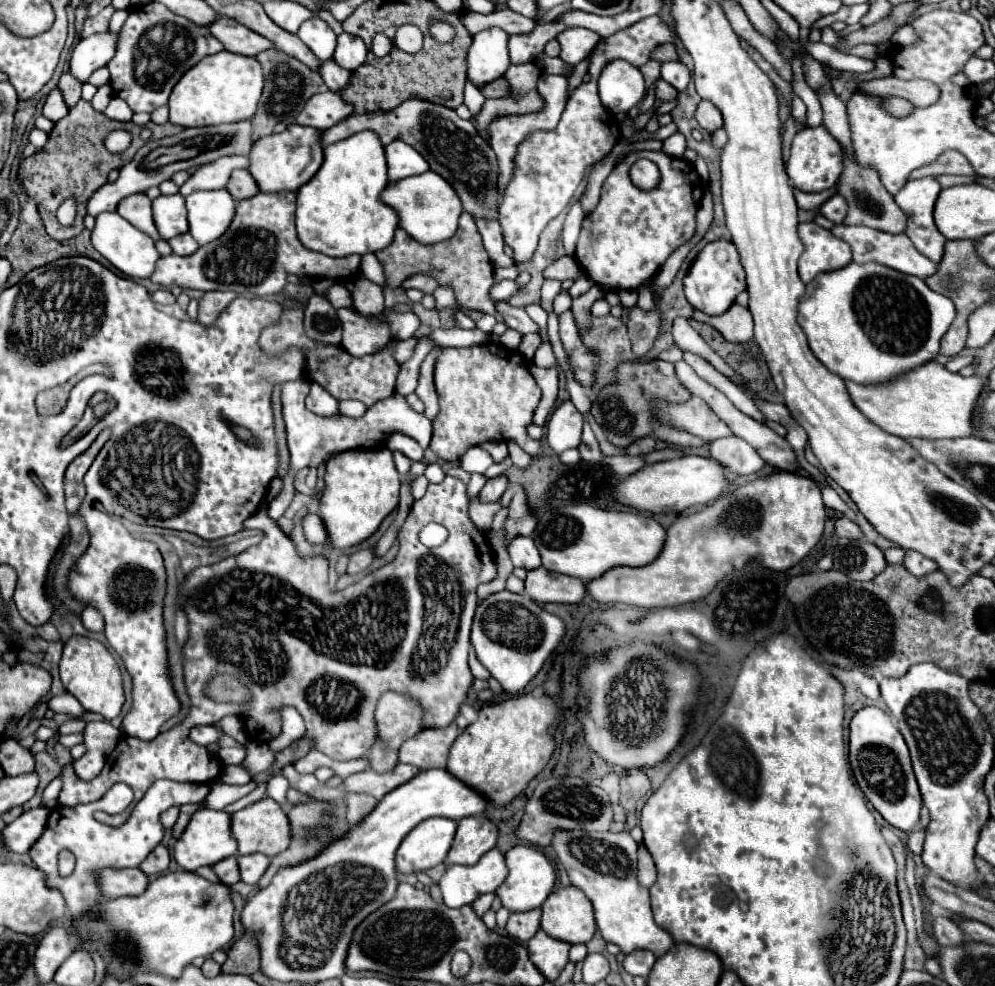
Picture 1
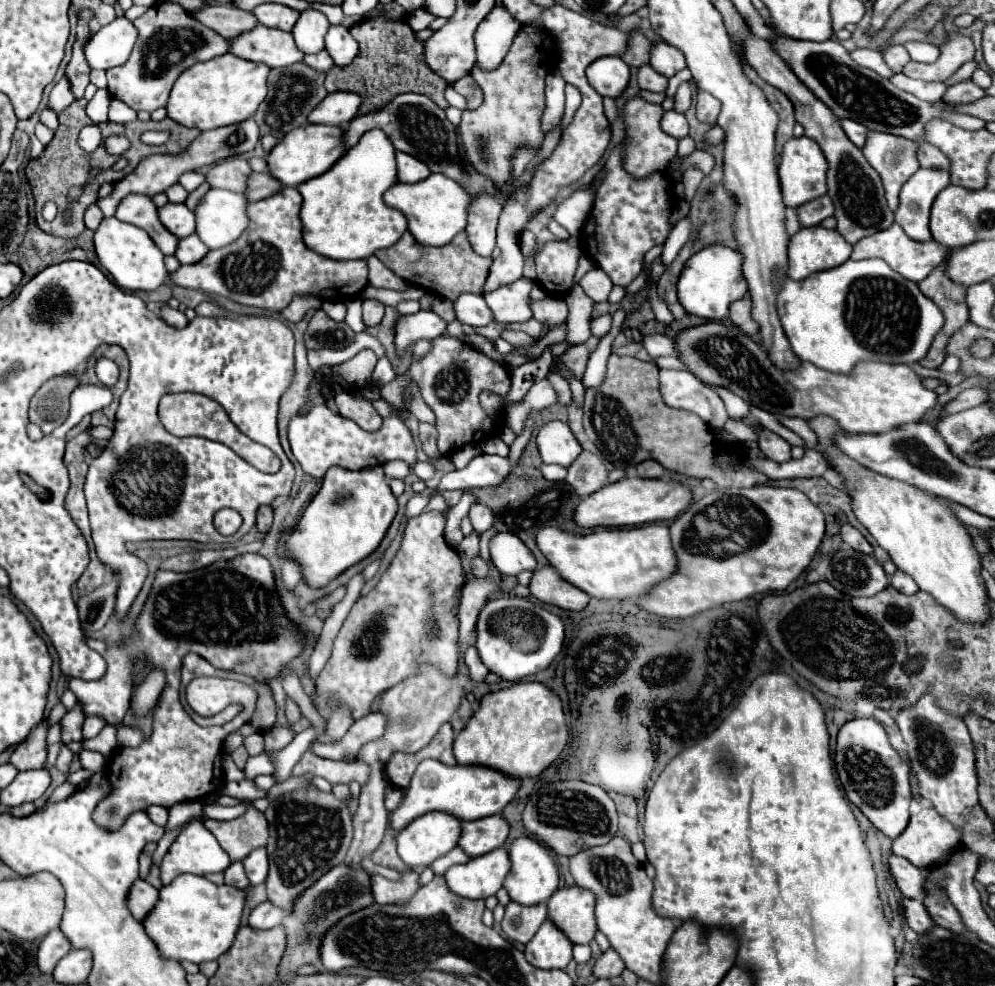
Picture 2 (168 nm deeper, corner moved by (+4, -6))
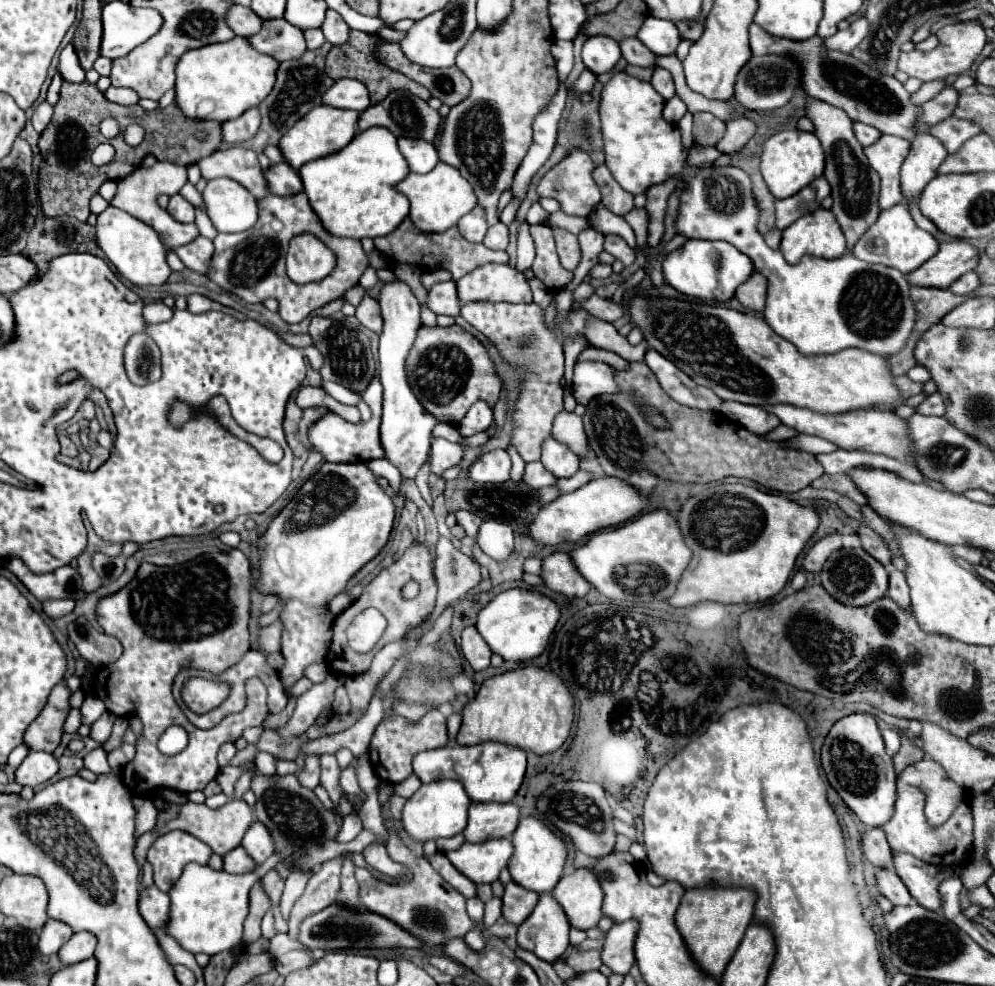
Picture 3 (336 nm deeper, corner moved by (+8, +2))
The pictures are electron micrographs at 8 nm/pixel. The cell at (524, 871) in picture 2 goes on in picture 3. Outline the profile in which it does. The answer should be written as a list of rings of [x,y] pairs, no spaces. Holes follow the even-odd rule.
[[[525,817],[521,819],[519,827],[513,833],[513,845],[515,851],[513,857],[509,859],[509,871],[513,881],[537,893],[551,891],[563,875],[563,867],[567,859],[567,843],[561,837],[557,837],[541,819]]]

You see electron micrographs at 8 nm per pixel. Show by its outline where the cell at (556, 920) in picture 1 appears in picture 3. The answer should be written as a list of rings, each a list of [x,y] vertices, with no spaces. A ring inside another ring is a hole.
[[[581,867],[571,875],[565,875],[553,889],[553,895],[561,903],[571,927],[575,929],[587,931],[595,927],[603,917],[603,889],[589,867]]]

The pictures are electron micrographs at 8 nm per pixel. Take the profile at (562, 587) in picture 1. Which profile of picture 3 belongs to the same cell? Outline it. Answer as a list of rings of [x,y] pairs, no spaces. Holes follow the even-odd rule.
[[[555,551],[547,559],[543,559],[541,577],[549,589],[565,597],[585,597],[591,589],[587,579],[577,571],[569,553],[561,553],[561,551]]]

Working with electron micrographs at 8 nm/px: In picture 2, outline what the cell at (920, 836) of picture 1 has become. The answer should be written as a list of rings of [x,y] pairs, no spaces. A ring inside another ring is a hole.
[[[925,807],[911,815],[907,829],[893,841],[893,853],[925,871],[957,843],[959,831],[949,821],[943,821],[935,809]]]

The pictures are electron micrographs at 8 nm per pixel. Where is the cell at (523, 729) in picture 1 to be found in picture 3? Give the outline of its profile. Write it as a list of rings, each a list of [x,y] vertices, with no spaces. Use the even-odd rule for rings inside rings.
[[[535,665],[519,667],[513,671],[505,671],[501,675],[495,675],[481,685],[475,699],[469,701],[463,709],[463,723],[461,723],[461,729],[457,735],[457,743],[459,745],[475,745],[485,739],[487,741],[497,739],[497,741],[515,745],[519,749],[535,751],[537,755],[545,755],[545,753],[557,751],[567,741],[567,737],[571,733],[573,717],[575,717],[573,695],[567,689],[567,685],[561,681],[559,675],[555,675],[553,671],[545,671],[541,667],[535,667]]]

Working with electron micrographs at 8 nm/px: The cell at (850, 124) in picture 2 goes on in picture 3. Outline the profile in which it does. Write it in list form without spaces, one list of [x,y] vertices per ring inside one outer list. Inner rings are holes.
[[[855,123],[853,131],[855,131],[855,135],[857,135],[857,139],[863,147],[873,145],[881,137],[881,133],[875,127],[869,127],[869,125],[863,125],[863,123]]]

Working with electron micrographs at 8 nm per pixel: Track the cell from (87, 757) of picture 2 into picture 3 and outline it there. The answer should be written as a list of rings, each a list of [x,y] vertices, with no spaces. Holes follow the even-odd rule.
[[[105,711],[105,713],[91,725],[91,733],[89,737],[101,744],[105,743],[111,735],[116,719],[116,715],[109,711]]]

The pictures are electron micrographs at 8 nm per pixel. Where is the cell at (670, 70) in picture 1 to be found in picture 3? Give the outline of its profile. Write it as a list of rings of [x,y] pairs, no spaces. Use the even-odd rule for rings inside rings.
[[[649,15],[645,19],[645,23],[641,25],[641,29],[637,33],[637,39],[645,47],[649,47],[655,55],[671,55],[671,53],[675,53],[679,41],[681,41],[679,31],[677,31],[673,21],[657,19],[653,15]]]

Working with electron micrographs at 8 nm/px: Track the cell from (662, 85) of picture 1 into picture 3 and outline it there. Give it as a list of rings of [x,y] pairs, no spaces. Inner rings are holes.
[[[625,37],[619,41],[621,53],[631,65],[639,67],[653,67],[655,65],[655,55],[637,39],[637,37]]]

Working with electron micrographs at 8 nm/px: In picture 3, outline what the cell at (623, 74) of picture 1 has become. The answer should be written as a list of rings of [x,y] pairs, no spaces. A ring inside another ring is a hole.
[[[591,35],[583,43],[581,57],[589,71],[601,75],[615,67],[615,63],[621,59],[621,49],[619,43],[607,35]]]

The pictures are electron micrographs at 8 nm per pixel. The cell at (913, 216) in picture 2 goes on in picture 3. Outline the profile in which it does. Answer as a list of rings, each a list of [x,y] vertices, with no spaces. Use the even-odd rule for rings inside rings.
[[[919,133],[911,141],[911,151],[901,167],[903,197],[909,203],[917,199],[923,187],[937,175],[937,167],[947,157],[947,149],[931,133]]]

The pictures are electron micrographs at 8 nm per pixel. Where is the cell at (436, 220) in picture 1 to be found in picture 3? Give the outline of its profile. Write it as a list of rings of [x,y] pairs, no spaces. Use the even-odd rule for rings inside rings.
[[[437,163],[435,169],[427,175],[415,175],[409,173],[399,185],[397,189],[401,193],[407,195],[407,199],[411,201],[411,213],[409,217],[413,219],[415,227],[425,231],[425,233],[441,233],[453,225],[457,225],[459,217],[463,217],[465,213],[469,213],[477,201],[475,201],[475,193],[469,185],[469,181],[459,173],[459,169],[447,165],[447,163]]]

